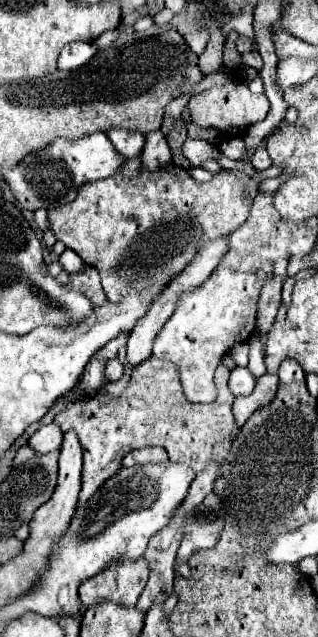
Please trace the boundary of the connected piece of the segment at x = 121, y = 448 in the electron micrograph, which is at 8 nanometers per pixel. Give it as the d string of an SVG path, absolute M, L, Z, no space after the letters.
M150 358L148 362L136 366L136 370L132 372L134 374L122 396L112 398L96 394L86 402L70 404L64 412L60 412L54 418L62 432L76 430L80 436L80 444L84 448L84 474L78 504L84 504L116 470L120 470L122 458L136 448L162 446L168 452L170 460L198 464L202 468L212 458L212 446L228 438L228 434L232 434L234 430L234 396L228 390L230 368L226 364L220 364L216 368L216 400L212 404L198 406L190 406L190 402L184 398L180 380L176 380L178 386L174 386L176 392L172 392L172 386L168 386L172 384L172 378L168 380L168 376L172 376L172 364L160 360L156 366L156 358Z

